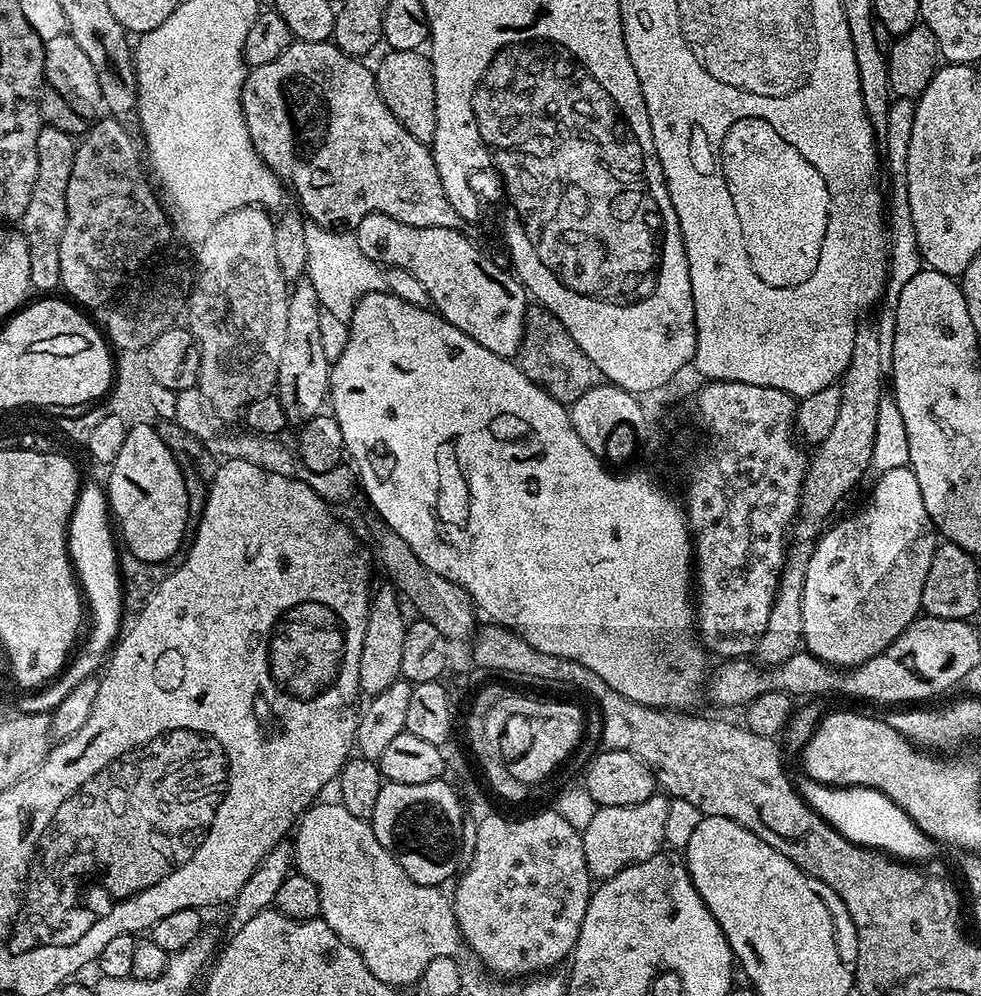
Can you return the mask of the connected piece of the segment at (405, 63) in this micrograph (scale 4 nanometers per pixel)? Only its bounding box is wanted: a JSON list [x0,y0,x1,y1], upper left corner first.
[375,50,438,145]

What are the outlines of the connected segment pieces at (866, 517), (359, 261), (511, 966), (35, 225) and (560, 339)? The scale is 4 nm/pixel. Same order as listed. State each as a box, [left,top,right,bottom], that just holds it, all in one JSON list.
[[802,467,938,668],[305,222,385,321],[454,810,594,978],[22,127,77,294],[518,303,602,406]]

